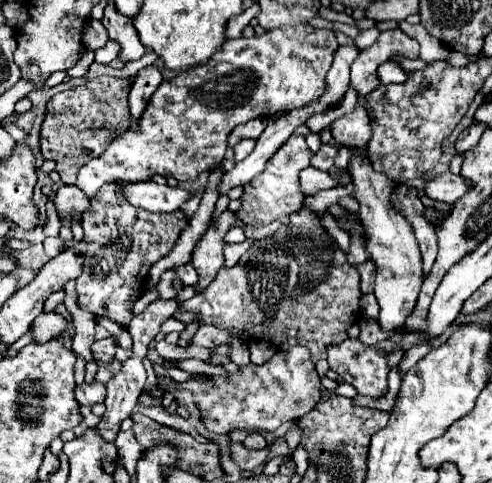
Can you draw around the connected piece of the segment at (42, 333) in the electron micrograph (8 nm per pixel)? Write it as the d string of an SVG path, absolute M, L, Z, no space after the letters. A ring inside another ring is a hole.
M42 313L34 323L32 323L32 333L34 333L34 343L46 343L56 335L62 335L66 329L66 319L58 313Z

